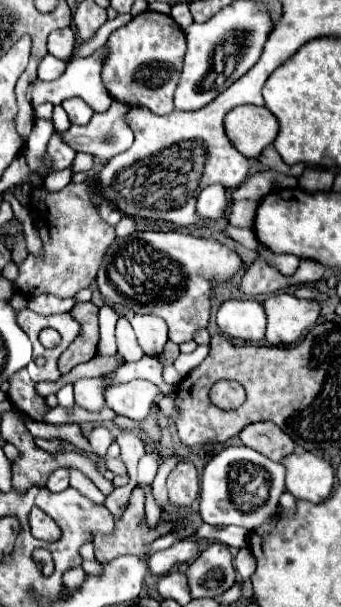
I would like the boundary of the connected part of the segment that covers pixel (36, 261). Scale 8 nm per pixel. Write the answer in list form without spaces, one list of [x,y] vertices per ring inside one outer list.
[[[70,183],[62,191],[48,191],[44,185],[30,191],[32,219],[42,239],[42,255],[32,255],[18,265],[16,289],[24,297],[36,297],[42,293],[56,295],[60,299],[74,297],[80,289],[90,287],[100,269],[106,247],[114,241],[114,227],[108,225],[96,211],[92,201],[90,183]]]

